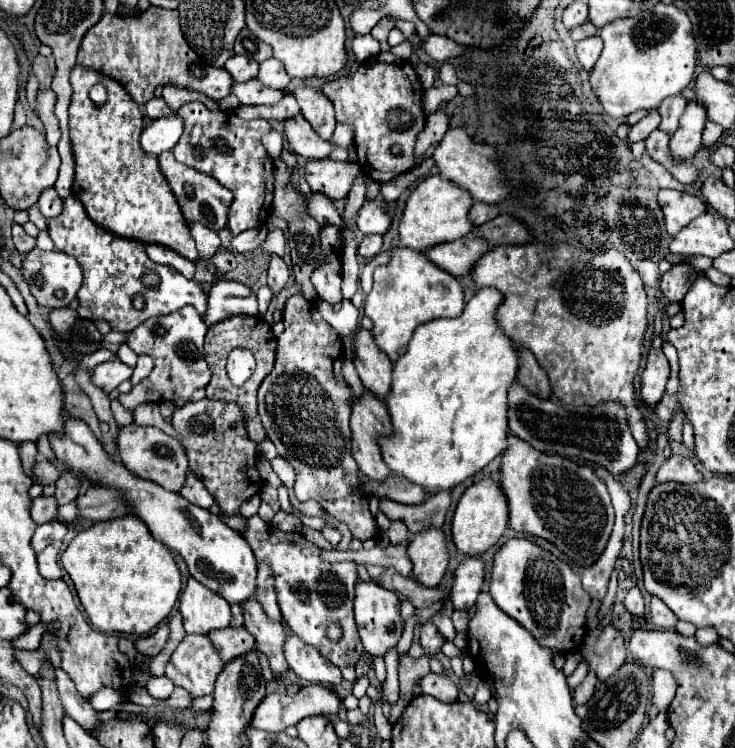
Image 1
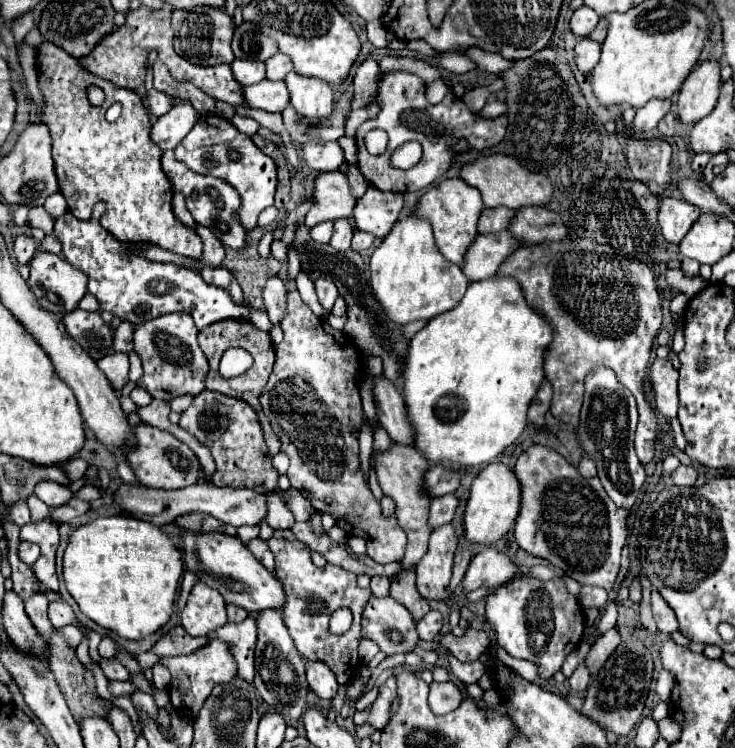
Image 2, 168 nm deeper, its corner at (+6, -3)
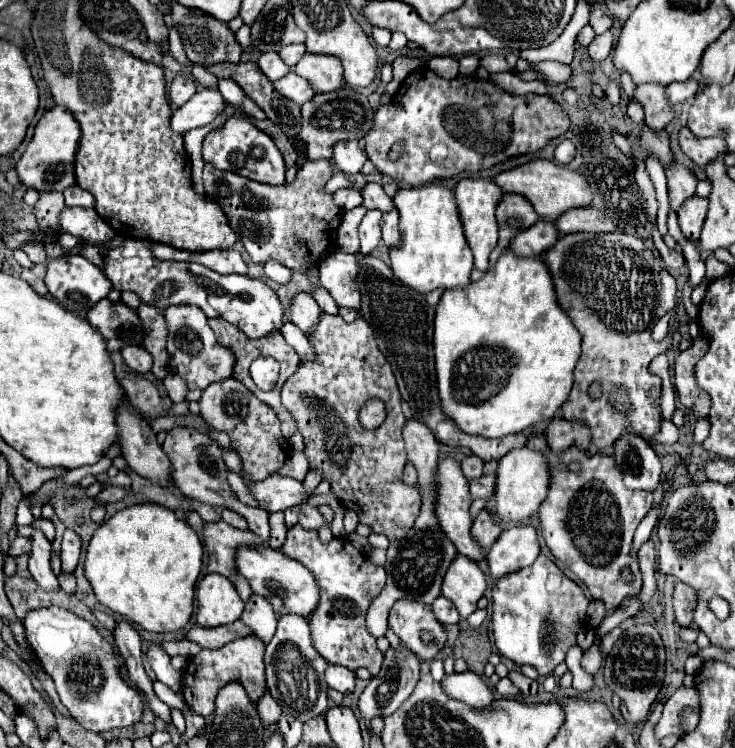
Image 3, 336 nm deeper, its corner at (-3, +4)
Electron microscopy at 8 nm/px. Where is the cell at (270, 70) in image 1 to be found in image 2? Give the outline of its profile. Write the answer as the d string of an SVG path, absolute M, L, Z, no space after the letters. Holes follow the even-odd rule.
M276 53L266 61L266 79L272 79L272 81L284 79L290 69L292 69L292 59L288 55Z

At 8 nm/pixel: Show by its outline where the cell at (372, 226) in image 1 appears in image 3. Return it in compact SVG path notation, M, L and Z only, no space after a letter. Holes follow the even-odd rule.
M393 208L383 214L381 218L381 230L383 230L383 242L387 248L399 244L399 210Z

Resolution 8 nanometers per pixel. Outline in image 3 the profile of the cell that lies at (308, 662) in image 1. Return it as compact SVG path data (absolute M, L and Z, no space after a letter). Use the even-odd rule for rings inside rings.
M329 664L325 670L325 680L327 680L329 688L339 690L343 694L353 692L353 688L355 688L355 674L351 674L351 670L343 668L343 666Z

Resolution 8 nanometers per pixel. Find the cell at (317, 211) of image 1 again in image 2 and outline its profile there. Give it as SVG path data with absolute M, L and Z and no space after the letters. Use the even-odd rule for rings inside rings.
M336 219L330 245L336 251L348 251L350 249L350 241L352 241L352 233L354 233L354 227L352 227L352 223L348 219Z

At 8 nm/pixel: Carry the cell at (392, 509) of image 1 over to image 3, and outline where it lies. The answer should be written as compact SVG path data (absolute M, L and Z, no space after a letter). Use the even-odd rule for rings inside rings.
M489 474L489 476L481 476L481 478L477 478L477 480L471 480L471 482L469 482L471 500L491 498L493 488L495 488L495 474Z

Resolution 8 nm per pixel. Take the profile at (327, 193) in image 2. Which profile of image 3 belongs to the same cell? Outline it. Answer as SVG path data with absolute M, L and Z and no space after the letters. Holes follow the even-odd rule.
M369 182L369 184L365 184L365 186L361 188L361 198L363 198L361 206L367 208L367 210L377 208L377 210L381 210L381 212L389 212L391 208L395 208L393 200L383 192L383 188L381 188L379 182Z

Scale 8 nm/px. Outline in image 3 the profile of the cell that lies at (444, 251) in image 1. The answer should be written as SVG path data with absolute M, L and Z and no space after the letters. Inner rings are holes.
M539 220L531 228L519 232L507 246L507 252L515 252L515 256L539 256L545 248L551 248L557 238L559 232L555 224L549 220Z

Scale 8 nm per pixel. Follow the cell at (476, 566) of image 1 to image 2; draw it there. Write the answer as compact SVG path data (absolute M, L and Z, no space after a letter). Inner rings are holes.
M484 549L474 555L466 577L462 581L464 591L474 591L480 587L498 587L518 575L518 563L498 549Z

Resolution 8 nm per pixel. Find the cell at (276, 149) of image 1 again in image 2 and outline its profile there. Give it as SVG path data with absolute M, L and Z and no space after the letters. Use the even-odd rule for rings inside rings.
M232 117L232 123L234 123L234 127L238 127L238 131L242 131L244 135L248 135L248 137L252 137L256 131L258 131L258 123L254 121L254 119L250 119L250 117Z

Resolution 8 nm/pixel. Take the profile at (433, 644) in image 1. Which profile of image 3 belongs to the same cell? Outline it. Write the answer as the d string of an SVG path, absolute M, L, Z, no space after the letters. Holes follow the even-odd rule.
M439 596L439 598L433 602L431 608L433 608L435 618L437 618L441 624L447 626L447 624L457 624L457 622L459 622L459 614L457 614L455 606L451 604L451 600Z

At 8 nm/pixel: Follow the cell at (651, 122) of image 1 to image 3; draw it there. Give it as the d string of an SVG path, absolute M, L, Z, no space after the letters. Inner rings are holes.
M689 78L689 80L685 80L685 82L675 82L675 84L669 84L669 86L665 88L665 98L667 98L673 106L677 106L677 104L689 100L689 98L697 92L697 88L699 88L699 82L697 82L695 78Z

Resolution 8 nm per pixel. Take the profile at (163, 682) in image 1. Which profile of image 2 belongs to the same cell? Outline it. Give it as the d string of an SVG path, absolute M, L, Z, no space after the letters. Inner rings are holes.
M156 663L152 667L152 673L154 673L154 685L158 689L166 689L168 683L170 683L170 671L166 671L166 667L162 667L160 663Z

